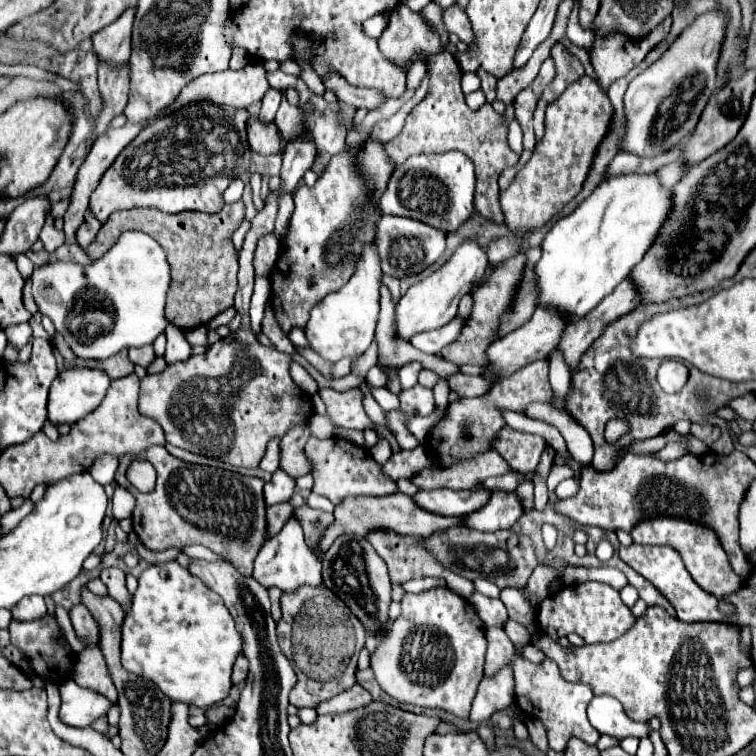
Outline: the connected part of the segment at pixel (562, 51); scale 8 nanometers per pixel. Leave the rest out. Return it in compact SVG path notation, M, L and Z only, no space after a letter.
M559 42L553 44L553 48L551 48L551 58L553 58L553 62L555 62L557 76L555 76L553 82L545 88L545 94L541 96L541 100L539 100L539 104L537 104L537 110L535 110L535 116L533 116L533 128L535 128L537 140L541 140L543 128L545 128L545 124L543 124L545 108L547 108L551 102L555 102L555 100L563 94L563 90L565 90L569 84L573 84L575 80L579 80L579 78L585 74L585 70L583 70L581 62L577 60L577 56L573 56L573 54L571 54L563 44L559 44Z

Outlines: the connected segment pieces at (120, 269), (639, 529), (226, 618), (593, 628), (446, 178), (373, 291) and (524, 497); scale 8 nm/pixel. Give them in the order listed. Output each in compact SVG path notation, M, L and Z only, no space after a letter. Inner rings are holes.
M125 232L117 244L93 264L75 264L75 262L47 262L33 268L33 298L39 306L39 312L49 316L55 324L55 330L61 332L71 346L71 350L85 360L105 360L117 354L121 348L147 346L153 344L167 326L165 318L165 296L169 290L169 264L163 248L153 242L151 236L143 232Z
M657 516L657 518L641 520L637 526L633 526L633 530L629 534L633 538L633 544L673 546L681 554L681 558L685 562L685 568L691 574L691 578L703 590L715 594L717 598L733 594L733 592L737 592L743 586L743 580L731 570L729 558L727 558L721 542L717 538L717 534L713 534L713 530L709 530L707 526L697 526L697 522L685 522L683 518Z
M165 562L149 566L139 576L139 588L133 594L133 602L123 622L121 662L125 670L153 680L173 702L209 708L229 694L233 664L241 652L243 640L235 628L229 610L225 608L221 598L213 594L213 590L209 590L199 578L189 574L187 568L179 566L177 562Z
M583 582L575 586L563 586L557 594L549 596L539 606L539 630L551 638L561 638L571 632L581 634L585 644L613 642L623 636L637 618L621 602L619 592L601 582Z
M419 154L395 168L387 190L381 196L381 210L383 214L413 218L427 222L433 228L445 230L445 234L453 234L473 212L473 192L475 170L473 162L465 154Z
M365 246L365 254L357 262L353 278L333 294L327 294L311 308L311 318L305 326L305 336L311 350L315 350L327 362L337 362L341 358L351 358L351 364L369 348L377 314L379 314L379 286L381 286L381 266L377 256L377 246Z
M523 482L523 484L519 484L519 488L515 492L517 492L525 512L529 512L533 508L533 484L531 482Z

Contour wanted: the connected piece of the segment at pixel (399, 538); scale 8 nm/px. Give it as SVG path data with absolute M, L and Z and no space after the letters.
M373 530L365 538L377 550L377 554L387 562L389 578L395 584L401 584L401 582L407 582L407 580L413 580L413 578L421 578L421 576L437 576L437 578L445 578L447 586L453 592L459 592L463 598L469 598L475 592L473 582L461 578L459 574L447 572L441 566L441 562L437 562L437 558L433 558L433 554L429 554L429 550L425 548L425 538L421 538L421 536L403 536L403 534L397 534L393 530Z

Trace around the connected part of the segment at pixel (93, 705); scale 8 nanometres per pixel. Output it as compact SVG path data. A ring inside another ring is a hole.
M65 680L61 686L61 710L59 720L73 728L87 728L99 716L107 714L111 702L87 688L79 688L73 680Z

